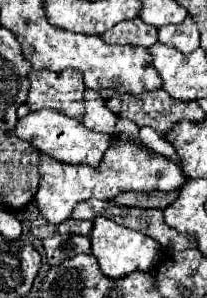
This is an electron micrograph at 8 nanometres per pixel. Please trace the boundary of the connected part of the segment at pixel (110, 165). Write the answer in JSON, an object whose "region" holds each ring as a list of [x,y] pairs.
{"region":[[[125,142],[125,148],[123,146],[109,148],[101,160],[99,170],[93,170],[91,166],[81,166],[81,164],[73,166],[73,164],[57,162],[55,158],[41,154],[39,172],[41,172],[41,182],[35,194],[35,202],[41,216],[47,218],[47,222],[51,224],[69,220],[75,204],[89,198],[115,200],[121,192],[151,192],[151,190],[169,192],[185,184],[185,176],[181,174],[181,168],[175,162],[159,154],[149,154],[131,142]]]}

